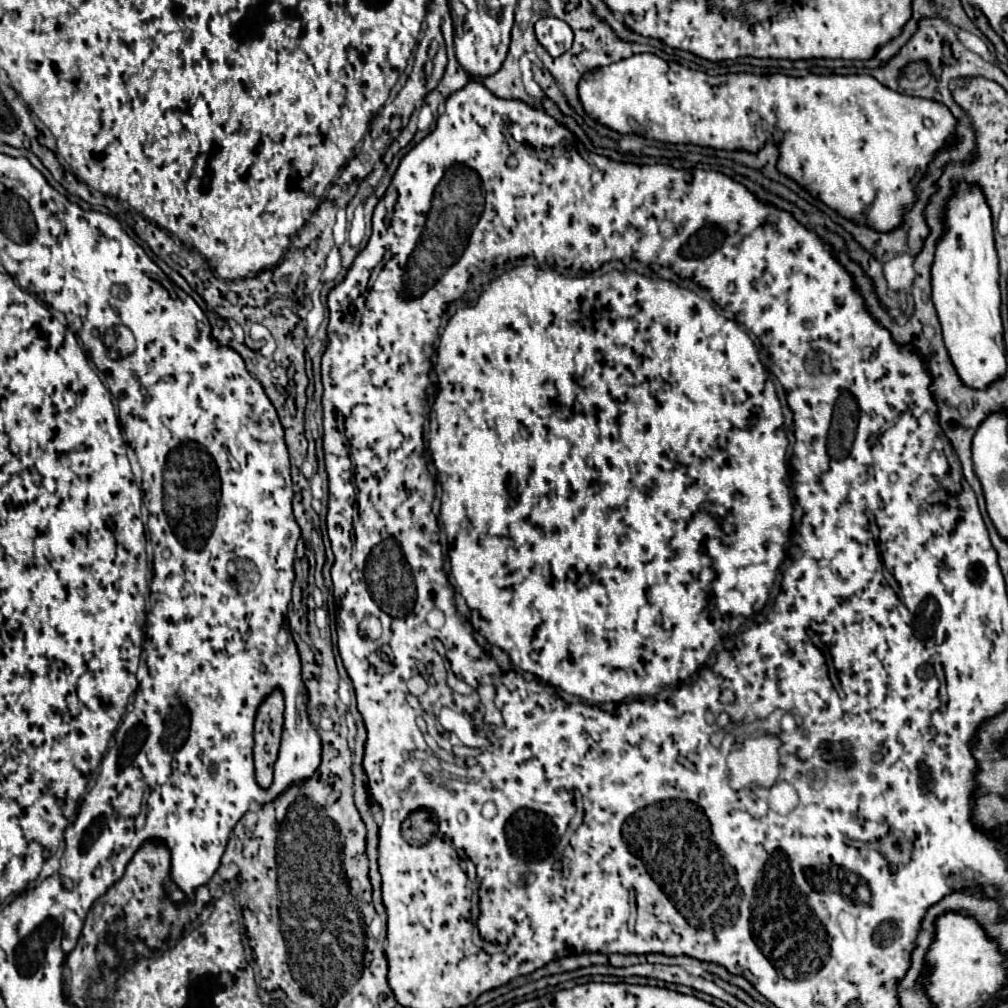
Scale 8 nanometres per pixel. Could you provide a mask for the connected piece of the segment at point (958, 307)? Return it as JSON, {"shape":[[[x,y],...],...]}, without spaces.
{"shape":[[[959,184],[955,196],[945,210],[947,232],[937,244],[933,276],[933,304],[943,328],[945,348],[961,382],[969,388],[985,390],[1001,380],[1007,370],[1003,324],[1001,324],[1001,292],[999,268],[993,242],[991,210],[975,184]]]}

